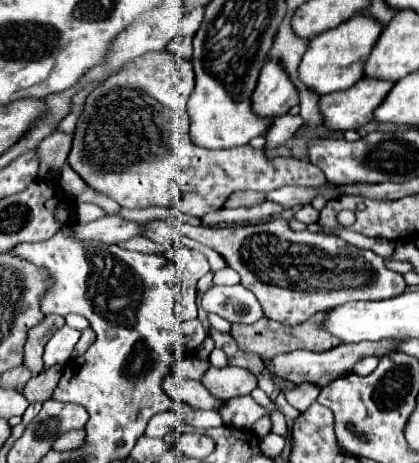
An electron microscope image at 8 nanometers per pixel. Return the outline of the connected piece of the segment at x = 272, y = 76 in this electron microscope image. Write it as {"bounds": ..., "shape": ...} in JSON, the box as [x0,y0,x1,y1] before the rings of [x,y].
{"bounds":[253,59,299,117],"shape":[[[279,59],[267,61],[253,93],[253,109],[261,115],[277,117],[287,113],[293,105],[299,105],[299,93],[283,63]]]}

